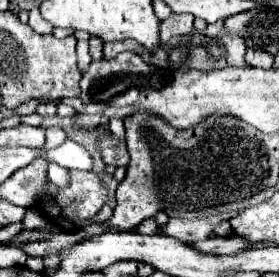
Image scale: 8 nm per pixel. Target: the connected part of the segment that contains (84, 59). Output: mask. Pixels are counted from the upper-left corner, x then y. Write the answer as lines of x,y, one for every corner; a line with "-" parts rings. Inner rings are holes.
78,42
78,66
82,70
82,74
88,70
92,58
90,58
90,52
88,52
88,42

